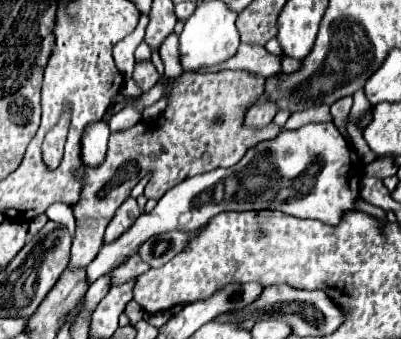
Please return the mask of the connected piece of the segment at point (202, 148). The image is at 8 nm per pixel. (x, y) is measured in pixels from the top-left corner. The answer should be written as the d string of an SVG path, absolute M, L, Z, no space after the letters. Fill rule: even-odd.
M222 69L216 73L180 75L170 79L170 87L164 93L168 107L152 127L142 127L138 123L128 131L110 135L106 161L96 169L84 167L80 171L86 175L86 183L80 201L72 207L76 217L76 237L72 241L68 269L86 267L98 255L106 225L114 217L116 209L128 199L132 187L148 171L154 173L150 181L150 187L156 187L154 199L160 199L166 191L176 187L176 183L216 167L232 167L242 159L248 147L264 139L272 139L280 131L280 127L272 123L264 127L264 131L242 127L246 107L260 95L260 91L264 91L264 77L256 77L246 71ZM218 115L222 115L222 123L212 125ZM230 115L234 117L230 119Z

